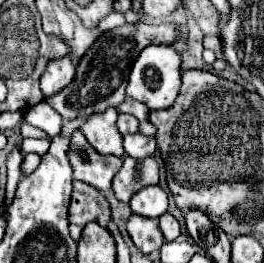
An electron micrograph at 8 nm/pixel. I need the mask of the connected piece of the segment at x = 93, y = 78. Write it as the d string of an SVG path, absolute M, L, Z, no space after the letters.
M144 22L138 24L124 24L120 28L114 28L112 32L102 34L94 46L82 56L82 60L76 66L76 76L58 94L48 98L48 104L62 114L64 120L74 120L78 116L90 116L94 112L102 112L110 106L120 106L126 98L126 84L130 76L130 66L136 62L138 54L150 46L150 44L172 44L180 38L180 32L174 24L158 24L150 26Z

